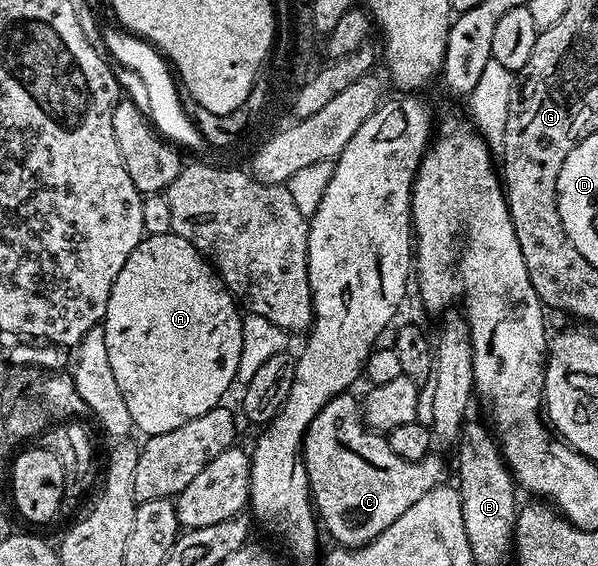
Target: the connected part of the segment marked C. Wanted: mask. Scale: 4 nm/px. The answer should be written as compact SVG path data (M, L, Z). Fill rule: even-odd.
M353 393L336 395L311 421L305 430L305 468L309 478L309 494L313 496L313 505L320 522L329 530L334 544L342 547L365 547L387 525L395 525L419 497L431 493L431 489L442 486L445 479L445 463L437 453L424 455L419 461L403 461L395 449L391 449L388 438L365 423L362 404Z

